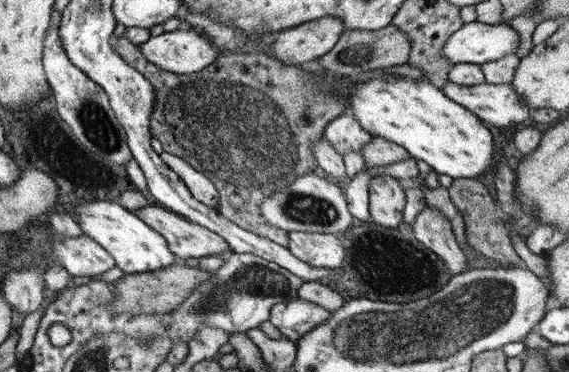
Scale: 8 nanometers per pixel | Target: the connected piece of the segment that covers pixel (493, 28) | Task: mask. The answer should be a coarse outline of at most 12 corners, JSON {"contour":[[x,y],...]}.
{"contour":[[463,24],[444,45],[450,62],[481,65],[519,47],[507,24]]}

